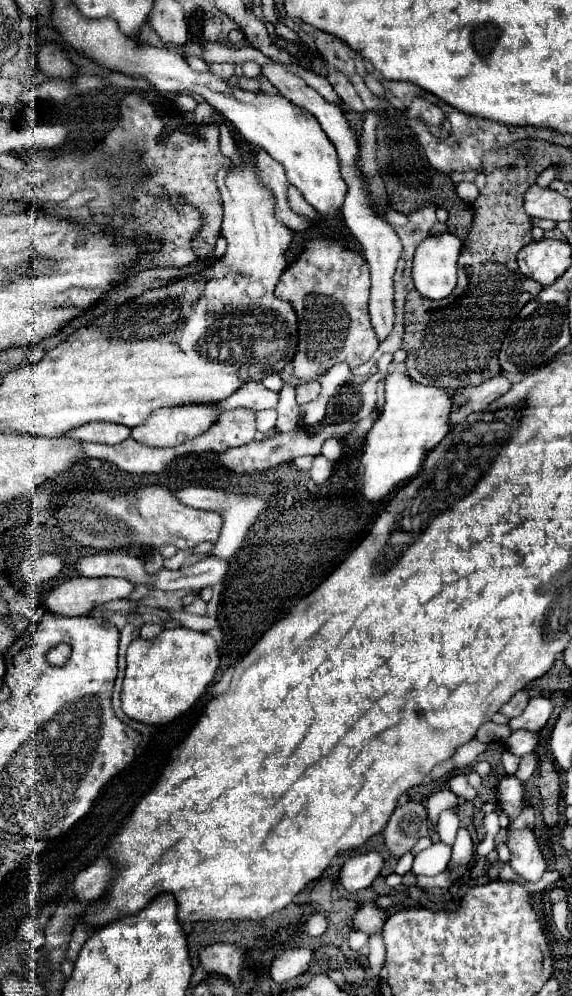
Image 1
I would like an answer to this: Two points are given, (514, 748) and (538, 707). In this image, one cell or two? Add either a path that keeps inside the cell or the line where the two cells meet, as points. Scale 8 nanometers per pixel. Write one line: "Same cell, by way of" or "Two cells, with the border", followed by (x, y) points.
Two cells, with the border (512, 731), (523, 729), (538, 733)

